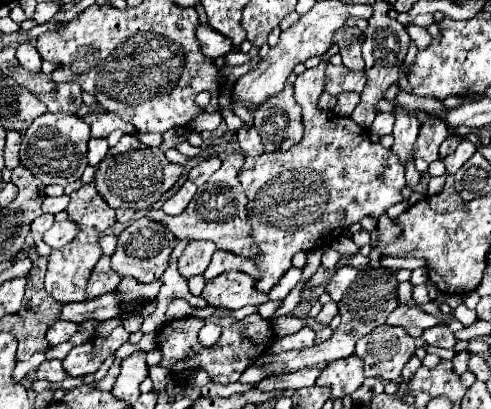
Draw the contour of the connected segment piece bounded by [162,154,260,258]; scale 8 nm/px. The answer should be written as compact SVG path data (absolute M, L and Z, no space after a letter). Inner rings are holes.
M230 154L218 172L210 176L210 182L206 182L200 188L200 194L190 200L188 208L180 216L168 216L162 212L162 224L168 226L168 230L178 238L188 238L188 240L212 240L220 250L234 252L242 258L254 258L258 256L258 246L252 240L252 228L248 222L248 212L246 212L246 194L238 182L238 172L244 164L242 154Z

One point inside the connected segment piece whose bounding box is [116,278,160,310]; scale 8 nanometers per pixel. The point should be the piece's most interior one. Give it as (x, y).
(130, 290)

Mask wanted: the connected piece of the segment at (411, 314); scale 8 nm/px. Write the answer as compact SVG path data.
M400 304L400 306L390 314L388 324L390 324L390 326L402 326L402 328L406 328L406 326L418 326L418 328L426 330L426 328L438 326L438 324L442 324L442 322L440 322L438 318L434 318L432 314L426 314L426 312L420 310L420 308Z

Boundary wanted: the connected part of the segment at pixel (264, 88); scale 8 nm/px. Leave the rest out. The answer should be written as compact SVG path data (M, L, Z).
M316 2L316 6L306 12L304 16L300 16L298 22L294 22L288 30L284 30L280 34L280 40L274 48L270 48L270 52L266 56L260 58L258 66L252 68L248 74L244 74L236 86L234 86L234 96L232 102L240 104L240 102L250 102L252 106L258 106L260 102L264 102L268 96L274 96L278 92L282 92L288 76L292 74L294 66L300 62L306 62L312 56L322 56L324 52L328 52L328 48L332 46L334 40L334 32L350 18L350 16L362 16L368 18L372 14L372 6L364 6L364 4L342 4L342 2Z

